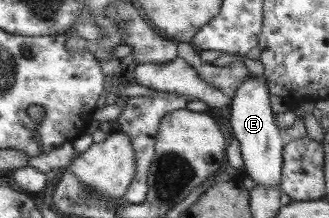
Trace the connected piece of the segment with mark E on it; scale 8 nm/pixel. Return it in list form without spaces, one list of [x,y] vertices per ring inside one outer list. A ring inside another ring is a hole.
[[[247,76],[231,98],[229,127],[239,142],[244,174],[257,186],[277,186],[280,183],[283,141],[269,106],[269,93],[263,77]]]

